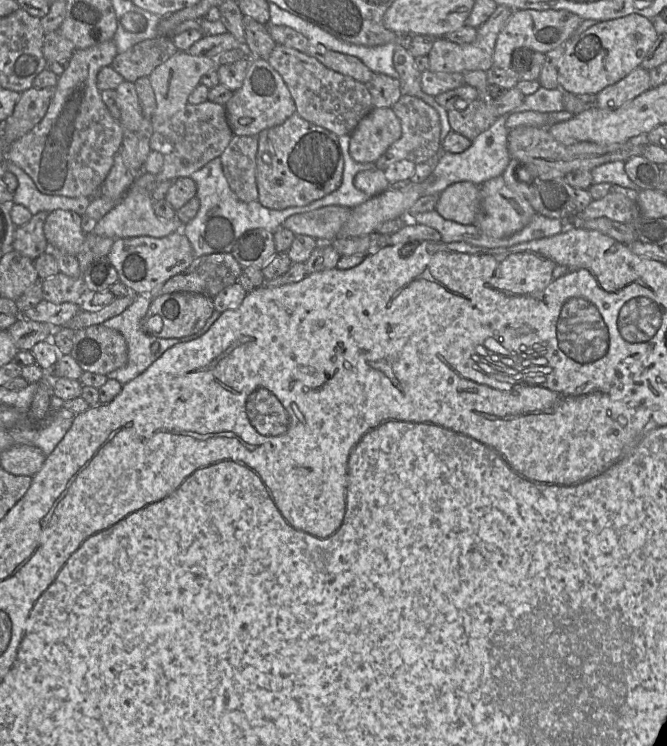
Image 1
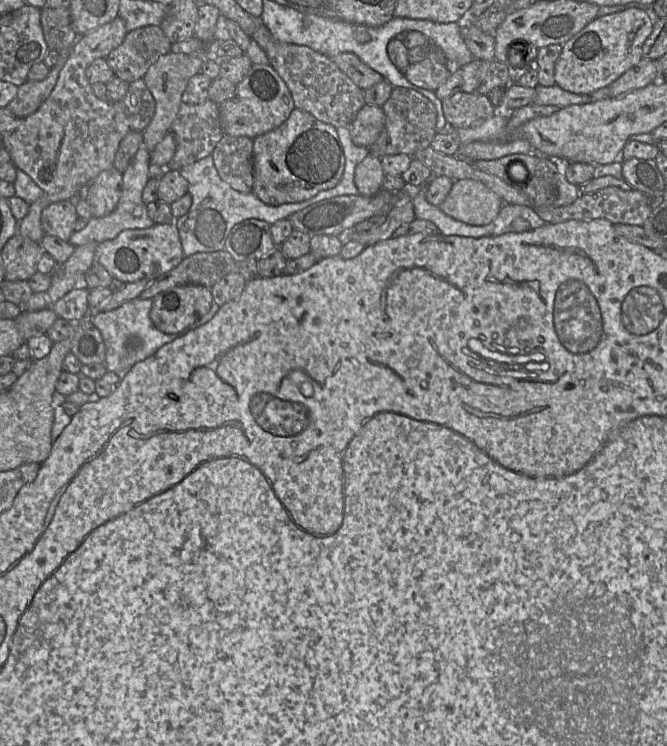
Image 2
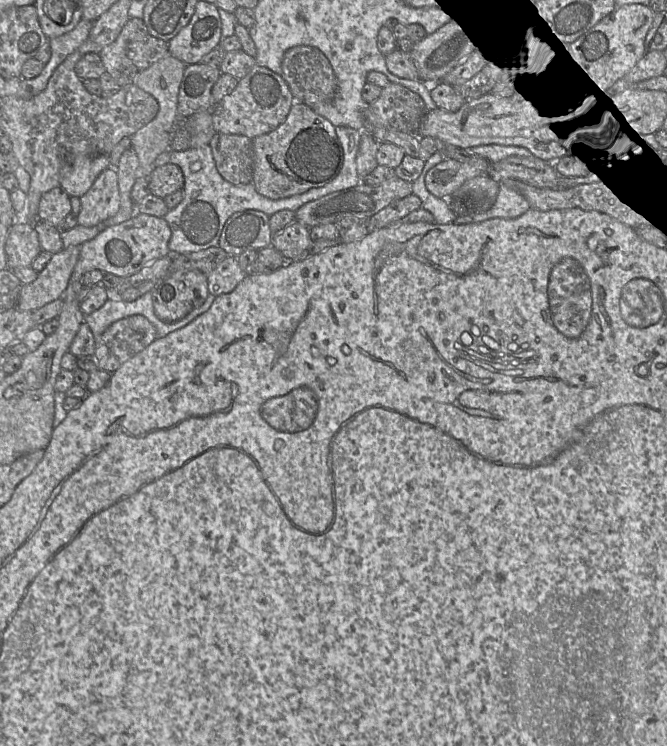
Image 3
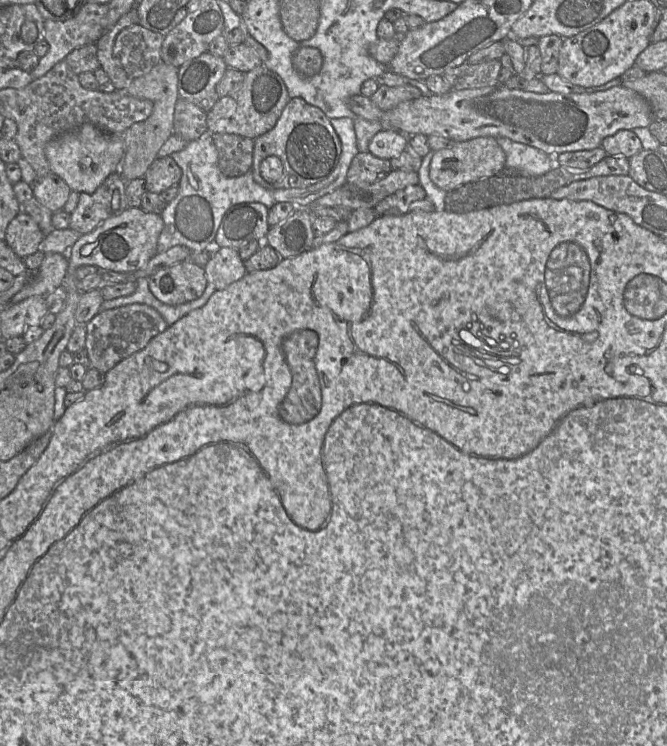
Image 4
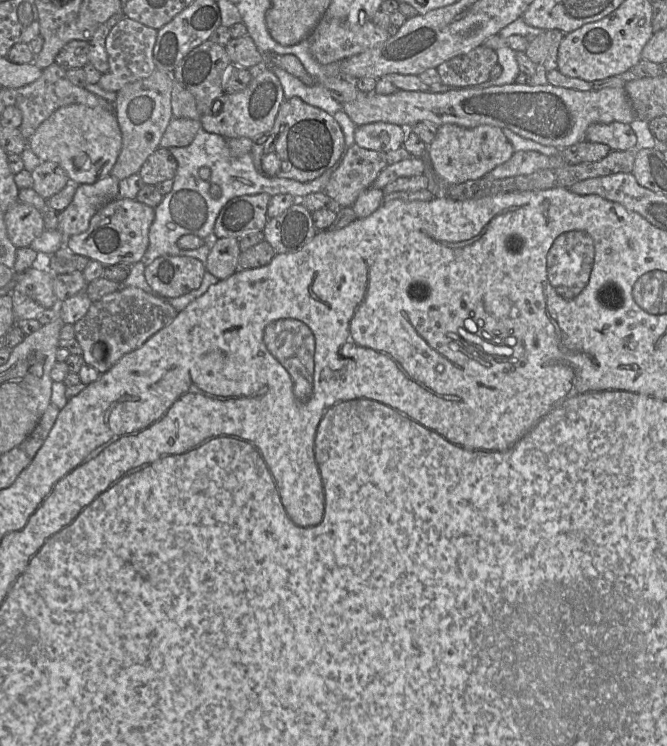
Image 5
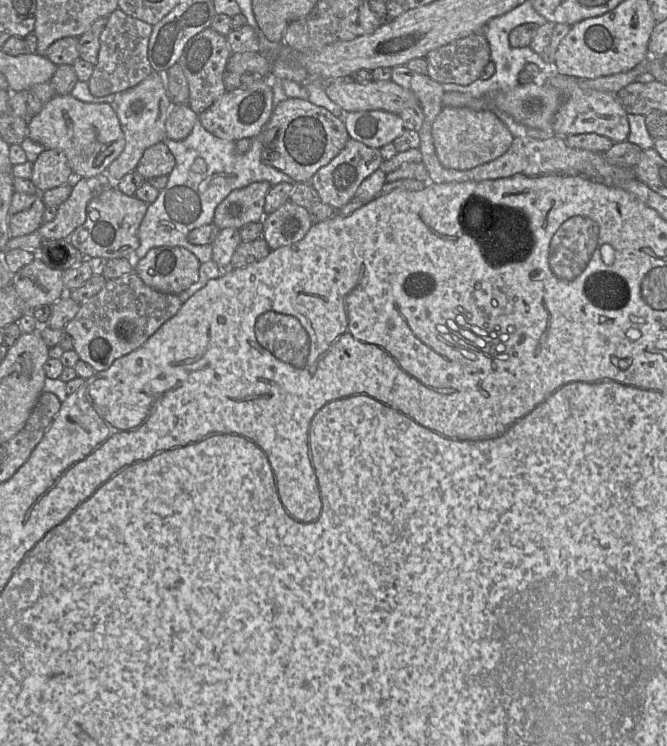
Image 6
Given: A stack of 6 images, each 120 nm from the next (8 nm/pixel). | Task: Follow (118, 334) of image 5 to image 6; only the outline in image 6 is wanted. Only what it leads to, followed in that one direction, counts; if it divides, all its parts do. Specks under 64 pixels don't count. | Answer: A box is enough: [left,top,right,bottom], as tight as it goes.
[65,271,183,372]

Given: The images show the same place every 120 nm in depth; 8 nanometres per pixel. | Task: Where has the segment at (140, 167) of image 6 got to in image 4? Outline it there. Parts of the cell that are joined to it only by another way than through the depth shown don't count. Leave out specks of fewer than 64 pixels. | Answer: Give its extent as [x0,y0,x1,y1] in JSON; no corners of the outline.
[144,156,182,194]

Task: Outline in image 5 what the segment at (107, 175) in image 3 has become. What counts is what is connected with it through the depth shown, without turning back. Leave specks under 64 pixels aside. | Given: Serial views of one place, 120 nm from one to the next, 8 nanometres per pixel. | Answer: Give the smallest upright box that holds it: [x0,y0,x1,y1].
[57,175,119,237]

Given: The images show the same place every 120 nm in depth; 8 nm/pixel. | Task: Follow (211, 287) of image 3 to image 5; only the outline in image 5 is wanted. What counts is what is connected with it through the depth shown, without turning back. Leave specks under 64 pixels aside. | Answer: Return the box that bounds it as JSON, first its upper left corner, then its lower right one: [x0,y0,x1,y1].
[205,237,240,280]

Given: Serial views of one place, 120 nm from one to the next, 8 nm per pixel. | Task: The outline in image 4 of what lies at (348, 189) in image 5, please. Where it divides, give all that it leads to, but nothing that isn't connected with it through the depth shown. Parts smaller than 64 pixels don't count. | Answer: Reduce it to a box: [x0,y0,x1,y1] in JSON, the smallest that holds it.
[346,152,392,184]

